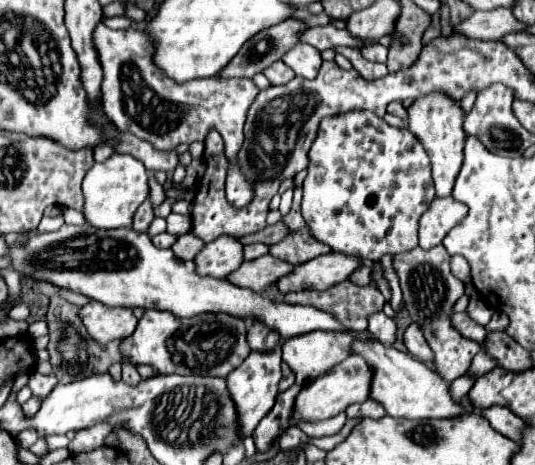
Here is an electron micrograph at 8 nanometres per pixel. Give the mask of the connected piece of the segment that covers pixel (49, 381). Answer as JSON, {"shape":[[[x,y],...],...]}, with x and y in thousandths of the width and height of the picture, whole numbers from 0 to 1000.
{"shape":[[[64,798],[64,802],[56,806],[56,824],[52,824],[52,828],[56,828],[56,837],[60,837],[64,849],[71,849],[71,854],[82,858],[105,824],[108,824],[108,819],[105,819],[101,806],[75,806],[71,798]]]}

